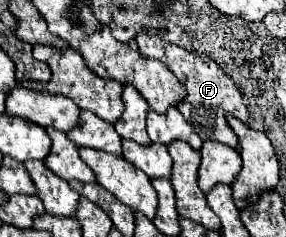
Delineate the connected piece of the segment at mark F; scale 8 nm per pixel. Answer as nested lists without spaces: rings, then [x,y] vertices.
[[[138,35],[136,39],[136,45],[138,45],[138,51],[148,57],[148,59],[158,59],[162,61],[164,65],[168,65],[168,69],[184,83],[188,95],[184,101],[180,101],[180,113],[188,119],[188,123],[194,127],[196,133],[200,133],[200,137],[206,141],[206,139],[216,139],[216,141],[222,141],[230,147],[238,147],[238,137],[234,135],[234,131],[228,127],[226,119],[224,119],[224,113],[230,113],[234,115],[236,119],[240,121],[246,121],[248,119],[248,111],[246,111],[246,105],[242,101],[242,95],[238,91],[238,87],[234,85],[234,81],[222,71],[222,67],[212,59],[208,57],[206,53],[196,53],[196,51],[186,51],[186,49],[180,49],[178,45],[172,45],[172,43],[166,43],[164,39],[160,37],[152,37],[152,35]]]

